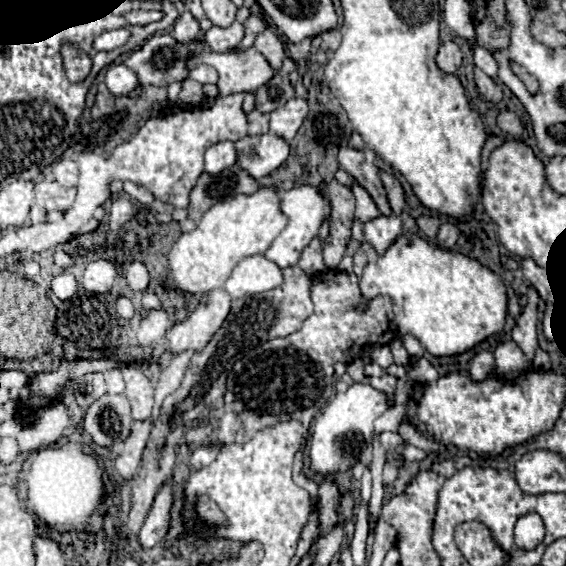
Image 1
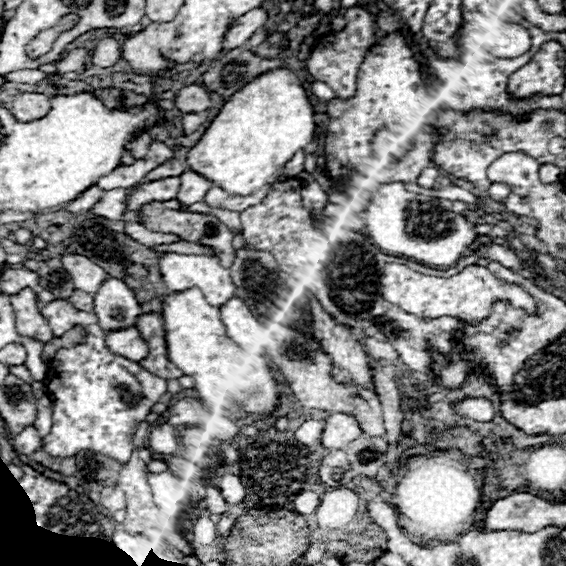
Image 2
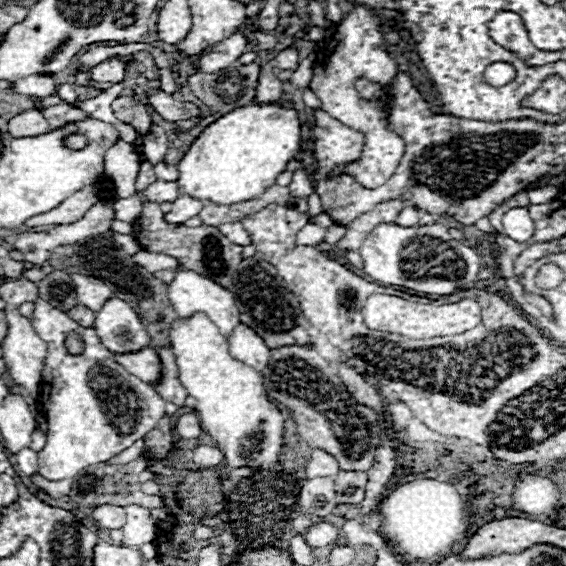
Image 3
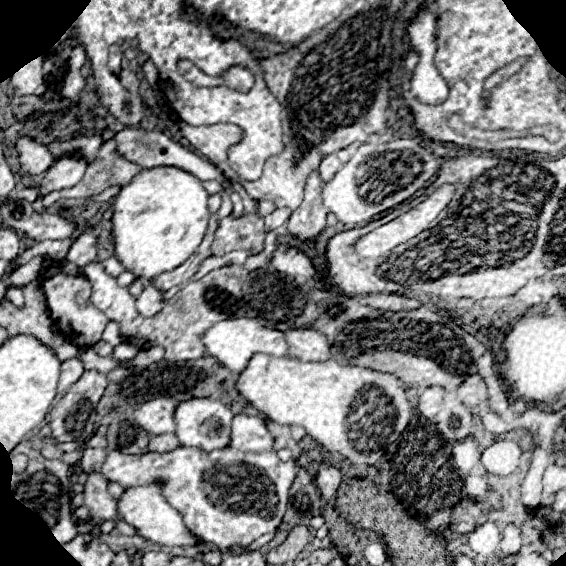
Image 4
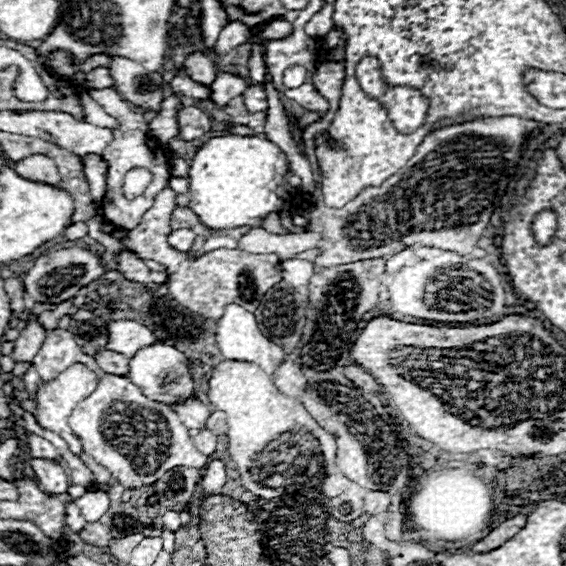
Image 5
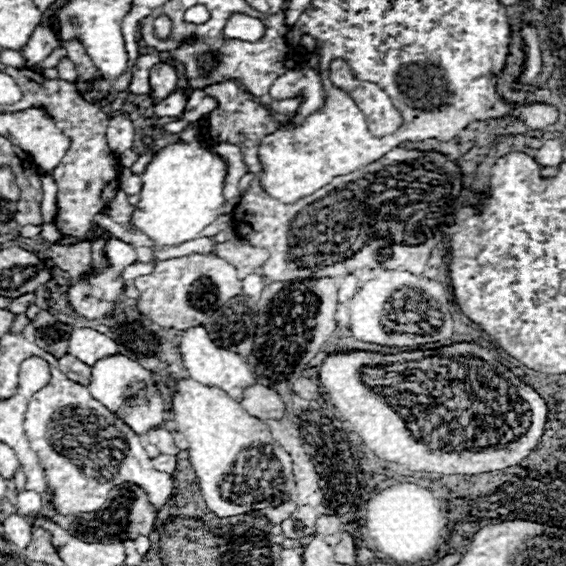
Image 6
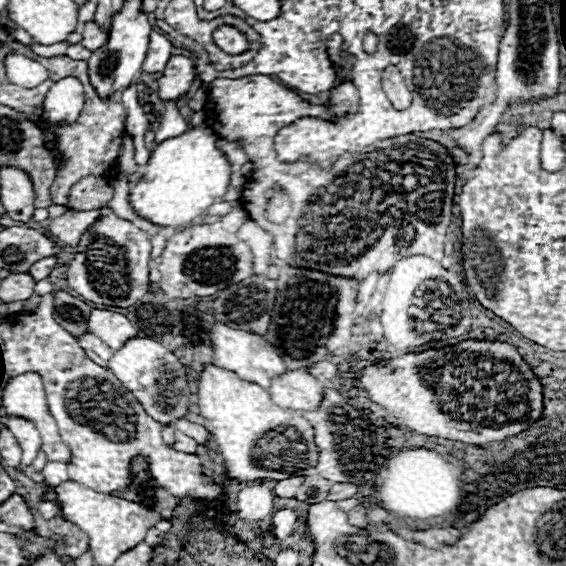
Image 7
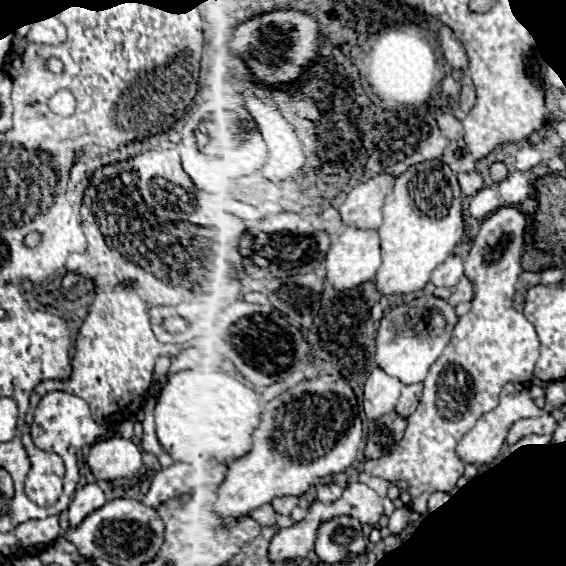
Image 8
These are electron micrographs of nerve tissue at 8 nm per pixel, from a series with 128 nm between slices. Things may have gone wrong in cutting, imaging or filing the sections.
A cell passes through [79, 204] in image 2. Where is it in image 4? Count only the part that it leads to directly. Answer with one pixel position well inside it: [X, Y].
[72, 370]

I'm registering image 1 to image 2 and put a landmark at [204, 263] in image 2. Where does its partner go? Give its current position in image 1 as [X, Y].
[299, 243]

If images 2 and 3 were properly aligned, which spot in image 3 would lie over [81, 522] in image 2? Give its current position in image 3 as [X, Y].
[75, 533]

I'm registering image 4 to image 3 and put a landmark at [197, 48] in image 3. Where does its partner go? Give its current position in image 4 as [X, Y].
[60, 157]

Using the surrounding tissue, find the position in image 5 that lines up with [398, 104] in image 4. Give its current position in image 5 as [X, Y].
[506, 227]

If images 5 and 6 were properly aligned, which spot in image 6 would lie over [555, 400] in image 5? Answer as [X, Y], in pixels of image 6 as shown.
[502, 419]

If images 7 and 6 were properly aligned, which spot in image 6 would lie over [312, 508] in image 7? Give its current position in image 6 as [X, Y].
[298, 547]

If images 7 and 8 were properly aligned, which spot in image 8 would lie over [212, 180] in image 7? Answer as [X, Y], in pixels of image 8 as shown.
[186, 381]

